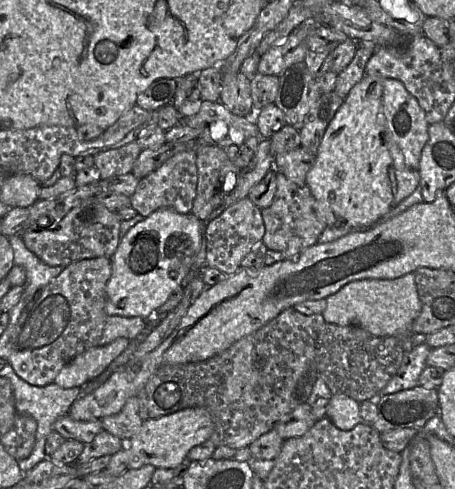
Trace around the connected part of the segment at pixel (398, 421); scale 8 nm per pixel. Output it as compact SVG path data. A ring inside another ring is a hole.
M416 386L413 389L376 398L377 418L371 424L379 434L389 430L415 429L421 431L426 423L439 414L438 390Z

